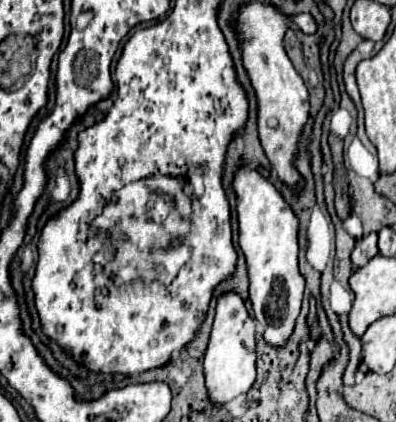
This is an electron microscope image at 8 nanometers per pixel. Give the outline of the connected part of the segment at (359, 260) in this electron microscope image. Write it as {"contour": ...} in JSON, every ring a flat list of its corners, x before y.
{"contour":[[370,232,368,236,364,236,364,238,360,238,360,240,356,242,356,248,354,248,354,252,352,252,352,264,354,264,356,268,366,266,370,258,378,256,378,252,380,252,380,250,378,250,378,234,376,234,376,232]]}

